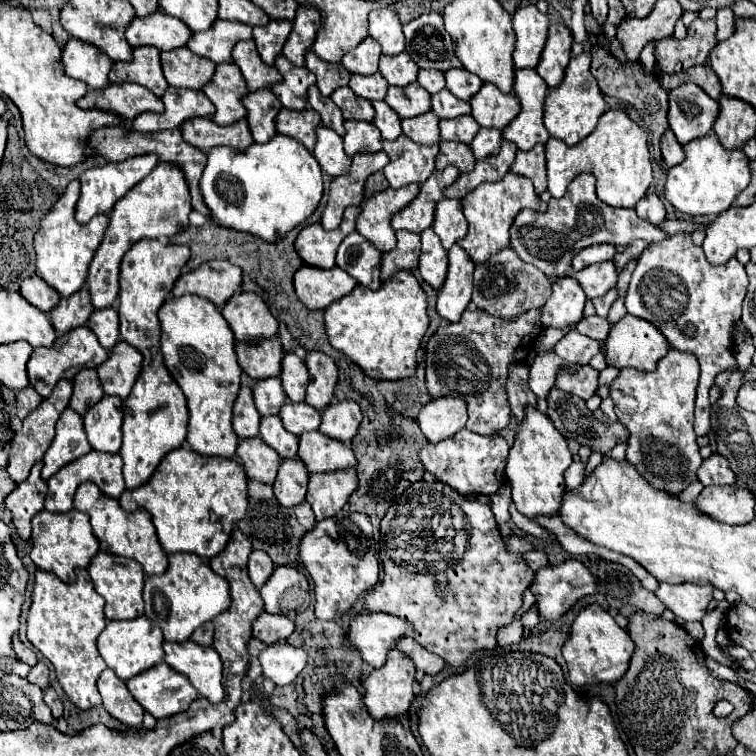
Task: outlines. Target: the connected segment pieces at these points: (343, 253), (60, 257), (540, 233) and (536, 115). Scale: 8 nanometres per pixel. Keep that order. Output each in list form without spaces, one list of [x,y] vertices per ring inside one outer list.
[[[354,231],[340,243],[336,265],[352,275],[360,285],[376,291],[380,287],[380,255],[382,253],[374,245]]]
[[[74,179],[60,195],[60,199],[52,205],[52,209],[42,217],[40,231],[34,235],[34,249],[36,249],[36,273],[54,287],[60,297],[70,297],[78,289],[84,287],[88,265],[102,241],[102,235],[108,227],[108,215],[92,217],[90,223],[80,225],[74,219],[74,207],[80,195],[80,181]]]
[[[580,173],[570,183],[570,189],[560,199],[550,199],[544,213],[534,209],[522,209],[510,227],[510,247],[528,263],[536,265],[546,277],[564,277],[570,271],[572,257],[584,247],[610,243],[628,245],[634,239],[644,239],[648,243],[662,241],[666,235],[648,221],[642,221],[634,209],[610,207],[596,197],[592,173]]]
[[[516,69],[512,93],[518,97],[522,109],[518,117],[506,125],[502,137],[516,143],[522,151],[528,151],[536,143],[546,143],[550,137],[542,123],[546,91],[548,85],[536,73],[536,69]]]

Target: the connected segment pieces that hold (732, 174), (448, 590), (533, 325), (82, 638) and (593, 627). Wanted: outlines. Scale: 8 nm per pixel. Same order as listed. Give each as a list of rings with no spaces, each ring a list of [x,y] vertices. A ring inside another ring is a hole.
[[[708,133],[708,137],[698,137],[690,141],[690,145],[684,145],[684,153],[684,163],[668,171],[668,181],[664,189],[666,199],[680,213],[718,217],[734,203],[738,193],[746,189],[746,185],[750,183],[750,159],[746,157],[746,153],[742,149],[724,149],[716,133]]]
[[[418,481],[418,483],[410,485],[410,489],[406,489],[406,493],[386,511],[386,515],[382,519],[382,529],[380,529],[380,559],[382,559],[384,575],[382,575],[382,581],[366,593],[366,611],[382,611],[382,613],[390,613],[390,615],[410,621],[414,625],[412,637],[420,645],[424,645],[430,653],[438,653],[446,663],[450,663],[454,667],[460,667],[460,665],[464,665],[464,661],[470,661],[474,655],[496,647],[496,629],[500,625],[508,625],[514,619],[514,613],[522,605],[522,593],[534,581],[534,571],[530,571],[530,567],[526,565],[522,555],[510,553],[506,549],[506,543],[498,531],[498,523],[494,519],[492,507],[490,507],[490,497],[478,495],[474,499],[466,499],[464,495],[458,495],[450,485],[444,485],[440,481],[434,481],[434,483]]]
[[[468,307],[462,321],[448,323],[428,341],[426,389],[430,397],[462,397],[468,403],[466,427],[480,435],[498,433],[510,421],[510,407],[504,391],[508,365],[512,361],[524,361],[530,353],[530,345],[540,333],[542,325],[538,309],[530,309],[530,313],[522,313],[522,317],[506,321],[490,313],[482,313],[476,307]]]
[[[78,569],[76,573],[76,583],[66,585],[62,583],[54,573],[48,571],[36,571],[36,585],[32,593],[32,607],[28,611],[28,641],[54,665],[56,677],[66,691],[68,699],[78,707],[78,709],[92,709],[96,705],[102,705],[102,697],[98,693],[96,681],[100,673],[106,669],[106,663],[102,661],[98,649],[96,649],[96,639],[106,627],[106,617],[104,617],[104,599],[96,593],[94,583],[90,581],[90,575],[86,569]]]
[[[588,605],[584,607],[568,633],[568,639],[564,641],[562,647],[562,655],[566,659],[568,671],[570,671],[570,683],[580,687],[580,685],[588,685],[588,683],[614,683],[618,681],[626,669],[628,669],[628,661],[632,657],[634,651],[634,643],[628,637],[628,633],[624,629],[618,627],[618,623],[600,607],[600,605]]]

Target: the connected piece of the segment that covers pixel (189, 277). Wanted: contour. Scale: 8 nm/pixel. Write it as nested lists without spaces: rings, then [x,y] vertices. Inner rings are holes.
[[[220,261],[220,269],[212,269],[210,263],[202,263],[198,269],[192,269],[178,277],[174,283],[172,295],[182,297],[186,293],[200,295],[210,299],[218,309],[240,289],[242,271],[230,261]]]

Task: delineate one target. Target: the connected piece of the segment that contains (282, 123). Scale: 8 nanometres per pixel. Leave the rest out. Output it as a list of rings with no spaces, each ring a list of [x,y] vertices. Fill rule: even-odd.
[[[310,107],[304,111],[282,109],[276,117],[276,131],[298,139],[308,151],[314,149],[318,125],[320,125],[320,115]]]

